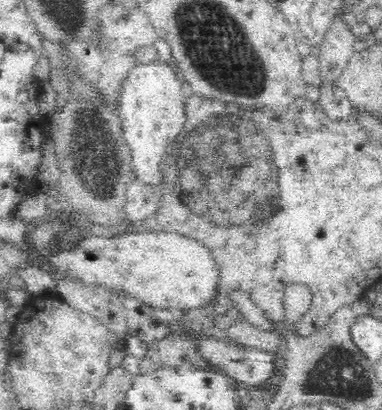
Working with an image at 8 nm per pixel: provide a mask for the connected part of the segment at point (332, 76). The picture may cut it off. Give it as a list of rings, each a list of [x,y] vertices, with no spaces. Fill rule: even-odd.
[[[351,27],[328,28],[325,39],[322,40],[320,52],[320,76],[323,82],[331,83],[338,79],[341,73],[348,68],[355,52],[353,43],[356,41]]]

